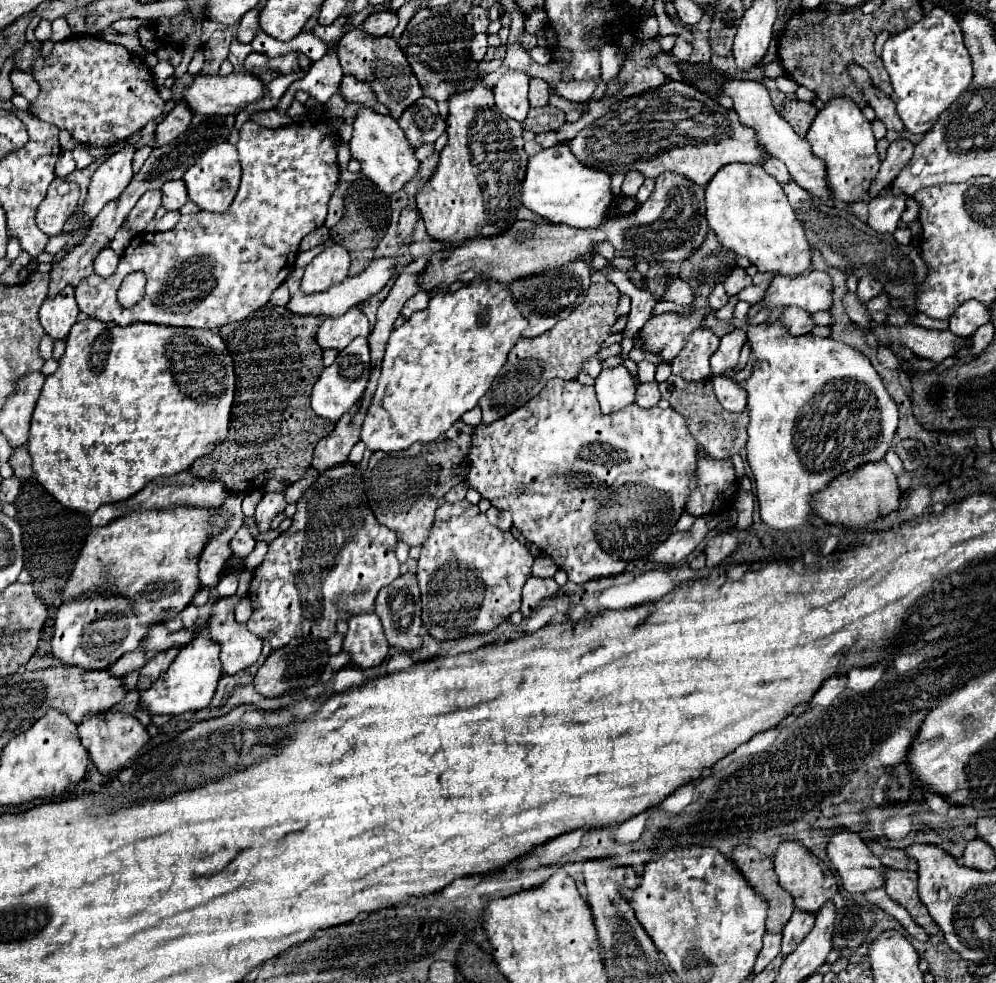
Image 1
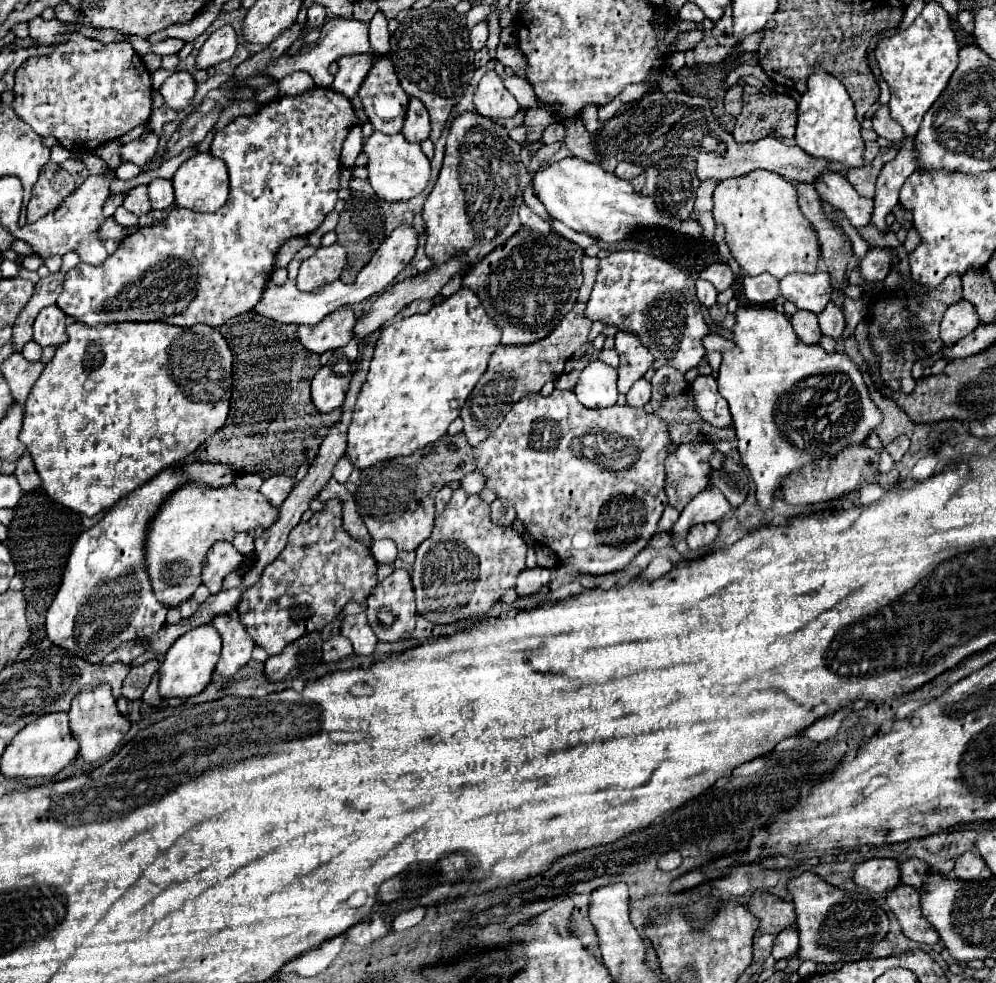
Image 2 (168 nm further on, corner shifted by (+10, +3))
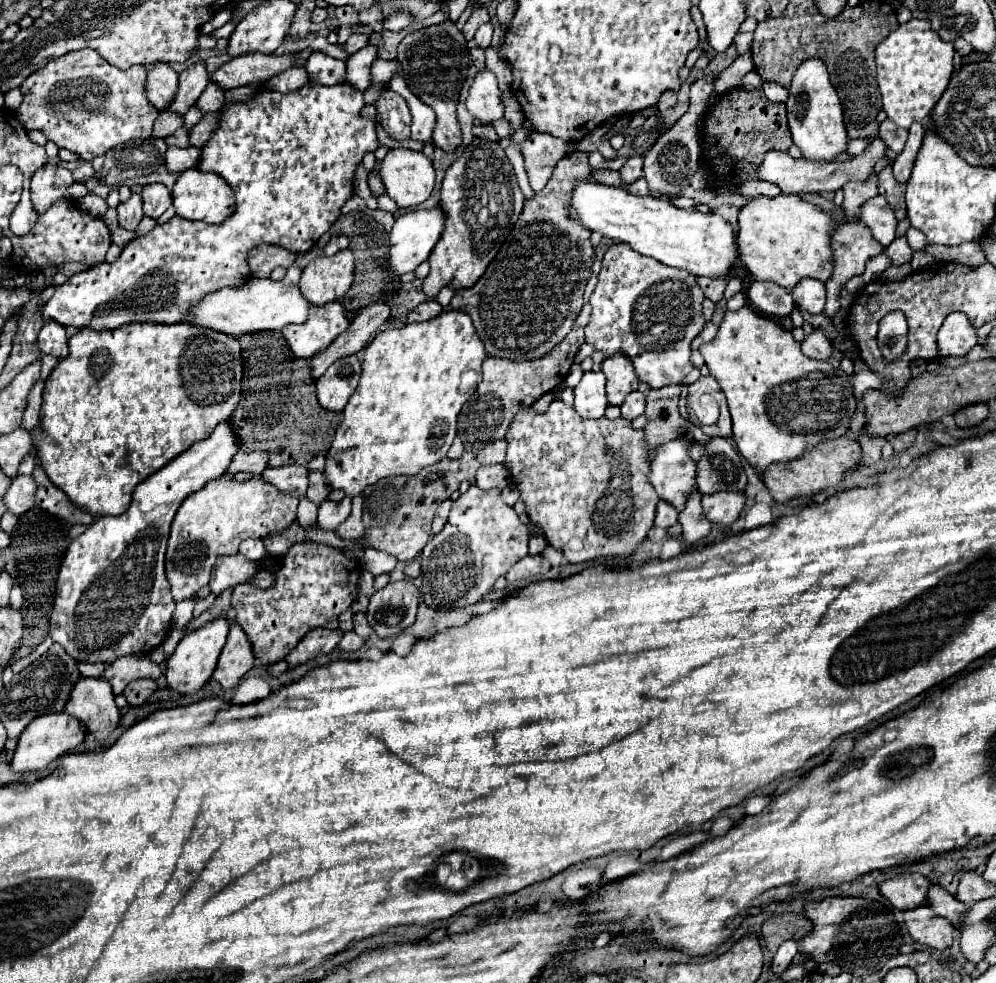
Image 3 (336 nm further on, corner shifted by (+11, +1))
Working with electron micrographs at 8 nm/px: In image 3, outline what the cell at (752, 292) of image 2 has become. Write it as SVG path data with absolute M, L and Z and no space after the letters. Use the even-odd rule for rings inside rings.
M755 281L749 289L749 301L761 313L775 315L775 317L787 317L795 307L789 291L783 287L777 287L771 281L763 281L763 283Z

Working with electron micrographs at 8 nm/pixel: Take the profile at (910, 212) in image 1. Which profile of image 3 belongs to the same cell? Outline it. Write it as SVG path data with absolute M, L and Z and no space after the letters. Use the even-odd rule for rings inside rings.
M863 221L839 225L833 235L835 269L827 285L825 315L833 317L839 311L839 289L855 275L865 271L865 263L883 251L881 243L873 239Z

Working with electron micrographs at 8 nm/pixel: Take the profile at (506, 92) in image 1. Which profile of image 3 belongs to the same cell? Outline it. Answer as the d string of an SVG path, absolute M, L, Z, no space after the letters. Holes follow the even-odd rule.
M489 69L477 71L467 95L467 111L479 121L497 121L503 117L497 77Z

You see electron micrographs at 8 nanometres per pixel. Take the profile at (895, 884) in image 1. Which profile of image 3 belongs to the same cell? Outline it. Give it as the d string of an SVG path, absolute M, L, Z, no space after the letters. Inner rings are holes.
M931 907L903 911L903 917L913 941L941 951L953 945L953 925L947 923L947 919L937 917Z

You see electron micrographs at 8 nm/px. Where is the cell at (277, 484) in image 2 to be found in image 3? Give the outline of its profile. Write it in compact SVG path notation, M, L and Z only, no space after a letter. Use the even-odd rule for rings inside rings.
M287 465L287 467L279 467L279 469L265 469L261 475L263 475L263 479L267 479L267 483L279 487L279 491L283 491L283 493L299 493L299 495L303 495L299 505L311 503L305 497L307 475L309 475L307 467L303 467L303 465Z

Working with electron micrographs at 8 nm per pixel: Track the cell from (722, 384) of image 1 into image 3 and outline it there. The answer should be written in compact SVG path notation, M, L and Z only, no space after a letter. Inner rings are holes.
M723 401L721 403L721 415L719 415L719 421L715 425L705 425L701 427L701 431L705 435L711 435L711 437L731 437L731 415L729 415L729 409L727 409L727 403Z

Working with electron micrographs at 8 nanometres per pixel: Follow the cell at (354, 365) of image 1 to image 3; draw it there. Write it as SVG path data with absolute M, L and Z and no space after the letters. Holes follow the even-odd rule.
M355 355L335 361L323 377L317 379L319 405L329 411L343 411L353 395L361 375L361 363Z

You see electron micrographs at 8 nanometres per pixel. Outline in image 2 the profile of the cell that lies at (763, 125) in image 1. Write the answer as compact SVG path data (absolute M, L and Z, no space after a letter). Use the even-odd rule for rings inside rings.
M826 173L824 177L820 177L820 181L816 181L814 187L818 189L820 199L842 211L856 229L870 223L872 199L860 197L842 173Z

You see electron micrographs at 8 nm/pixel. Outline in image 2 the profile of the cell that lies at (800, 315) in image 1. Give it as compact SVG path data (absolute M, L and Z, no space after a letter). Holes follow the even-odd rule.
M796 311L794 315L790 315L790 323L794 327L794 331L798 333L798 337L804 341L804 343L818 343L822 333L820 333L820 327L818 327L818 319L814 313L808 313L808 311Z

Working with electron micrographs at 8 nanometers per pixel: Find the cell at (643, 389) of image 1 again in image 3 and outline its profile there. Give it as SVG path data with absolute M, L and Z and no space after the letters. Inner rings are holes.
M631 391L621 405L621 417L633 421L635 417L643 415L643 411L645 411L645 395L641 391Z

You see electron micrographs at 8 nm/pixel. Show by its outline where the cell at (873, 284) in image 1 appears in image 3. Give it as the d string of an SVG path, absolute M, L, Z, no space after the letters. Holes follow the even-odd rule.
M897 237L887 249L885 253L891 257L893 265L903 265L903 263L909 263L911 257L913 257L913 249L909 247L907 239L905 237Z

